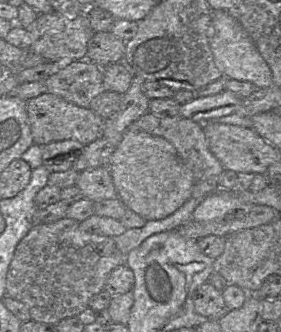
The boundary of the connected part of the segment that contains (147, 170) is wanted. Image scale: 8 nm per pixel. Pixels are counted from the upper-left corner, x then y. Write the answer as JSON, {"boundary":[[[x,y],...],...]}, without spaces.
{"boundary":[[[127,129],[109,159],[108,169],[117,197],[147,222],[171,215],[192,198],[190,170],[173,145],[161,137]]]}

